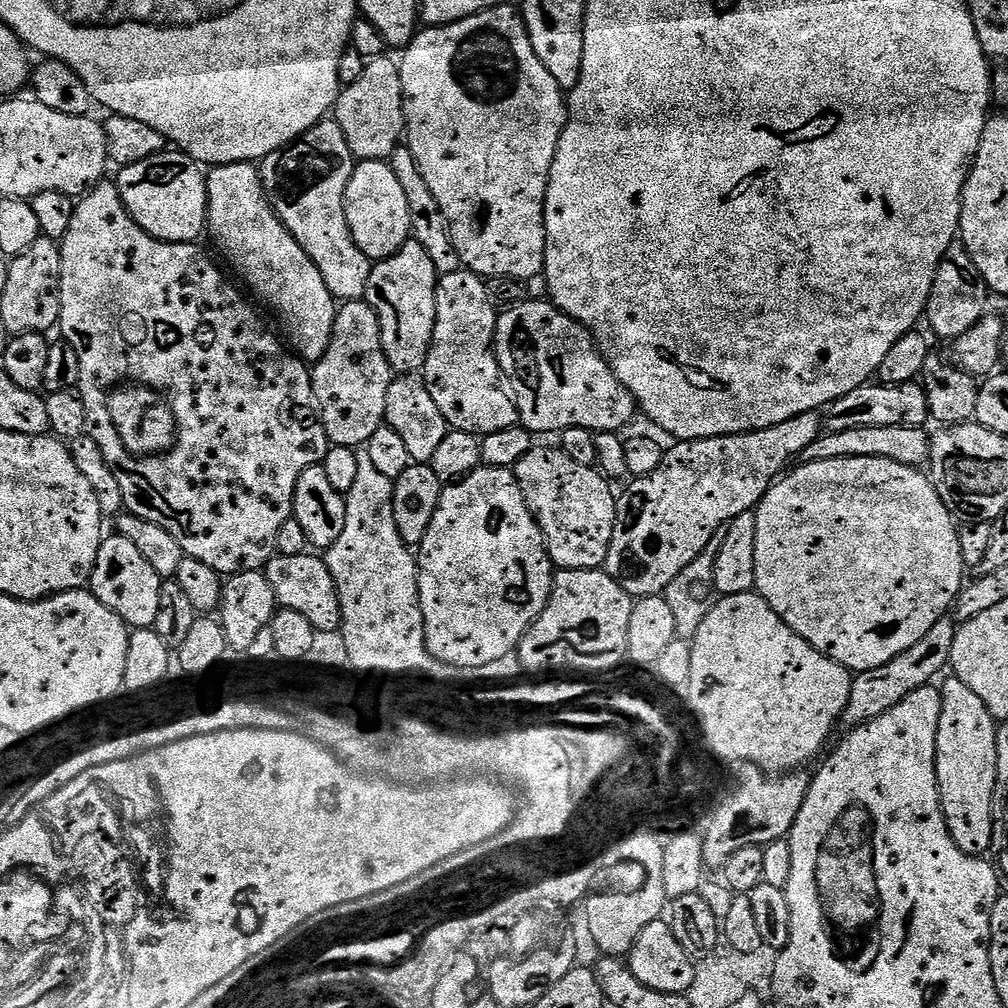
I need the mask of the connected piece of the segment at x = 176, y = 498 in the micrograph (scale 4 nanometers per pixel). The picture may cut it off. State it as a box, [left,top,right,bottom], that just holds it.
[58,182,330,578]

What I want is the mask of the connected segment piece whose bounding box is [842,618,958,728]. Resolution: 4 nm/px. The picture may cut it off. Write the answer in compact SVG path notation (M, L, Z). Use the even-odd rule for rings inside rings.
M945 618L934 622L930 630L926 630L926 638L914 642L910 650L902 650L898 658L878 666L874 670L866 670L859 673L852 682L851 702L844 712L842 720L849 727L856 727L873 720L874 717L882 715L890 710L902 698L909 696L916 688L924 688L933 683L932 680L943 668L949 667L952 651L954 650L954 638L958 624L955 619Z

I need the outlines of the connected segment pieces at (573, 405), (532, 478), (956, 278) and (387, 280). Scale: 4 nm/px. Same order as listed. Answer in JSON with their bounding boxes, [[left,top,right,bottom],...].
[[495,300,638,434],[514,446,618,570],[926,242,989,342],[366,238,438,374]]

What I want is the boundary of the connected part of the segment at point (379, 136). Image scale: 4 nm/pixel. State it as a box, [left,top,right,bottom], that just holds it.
[334,54,406,161]

